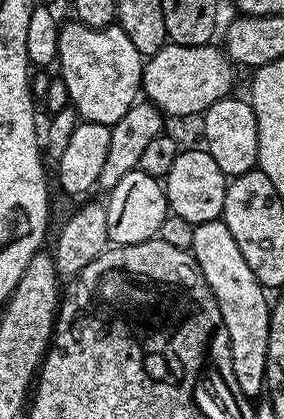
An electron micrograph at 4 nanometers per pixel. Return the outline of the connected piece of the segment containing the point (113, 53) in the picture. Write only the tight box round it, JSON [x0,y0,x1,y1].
[57,21,143,127]

